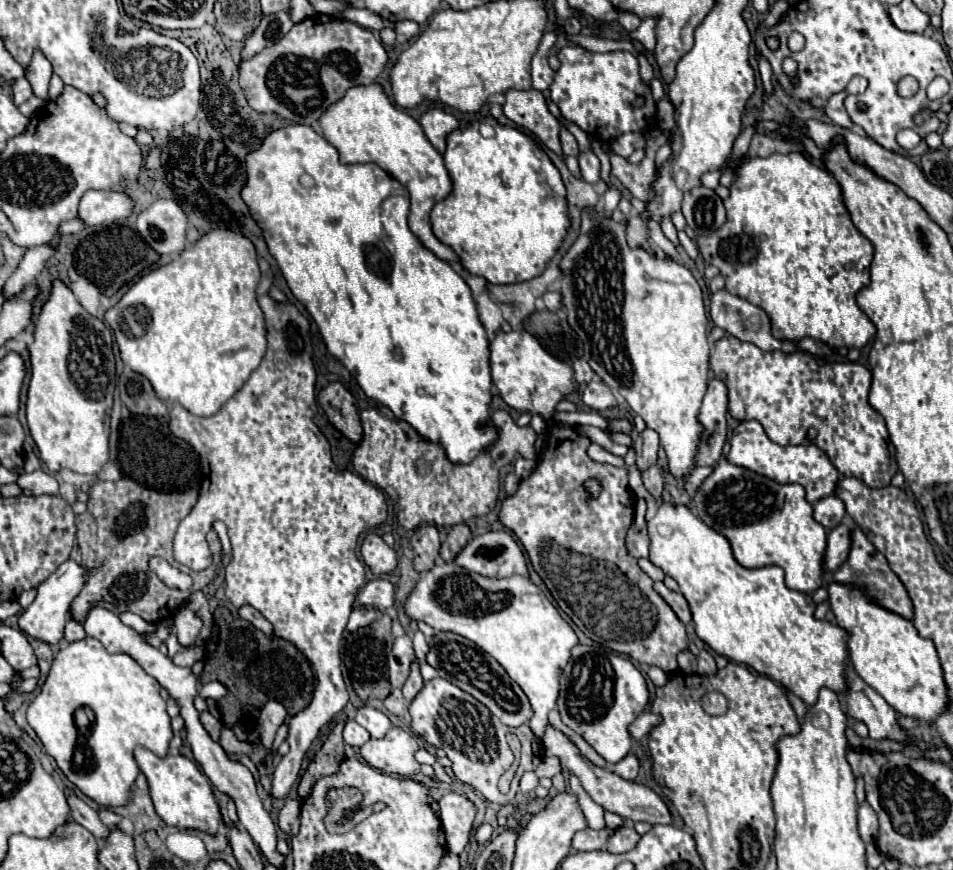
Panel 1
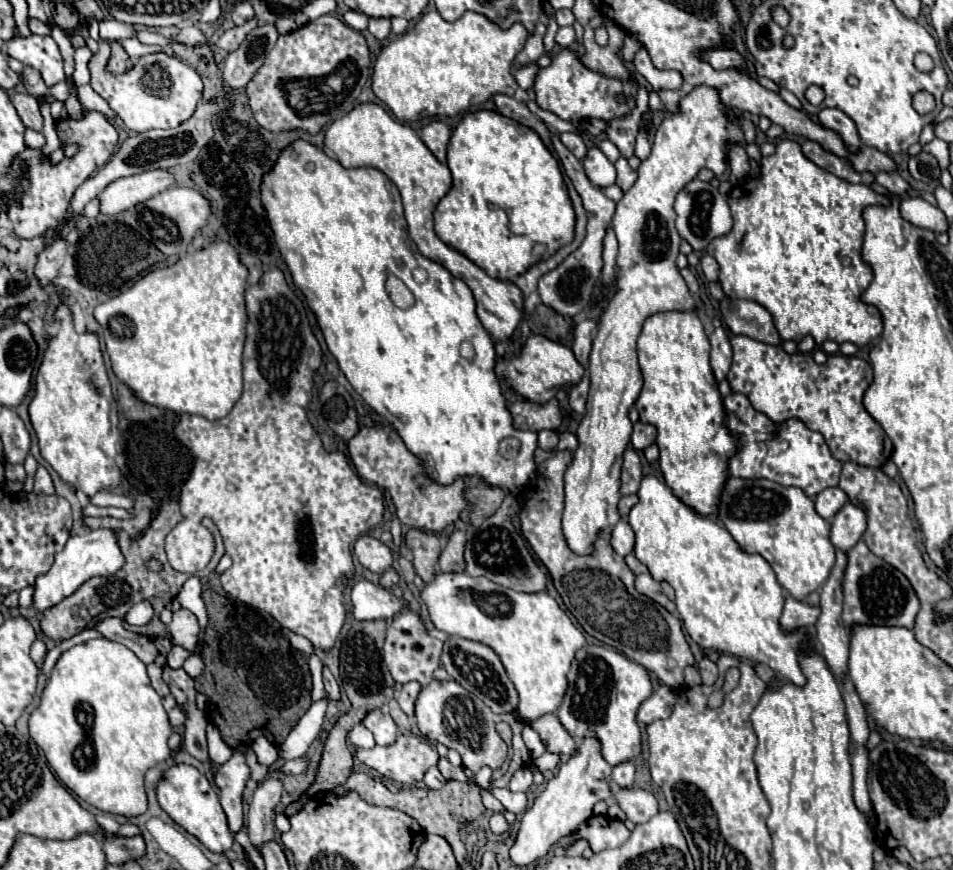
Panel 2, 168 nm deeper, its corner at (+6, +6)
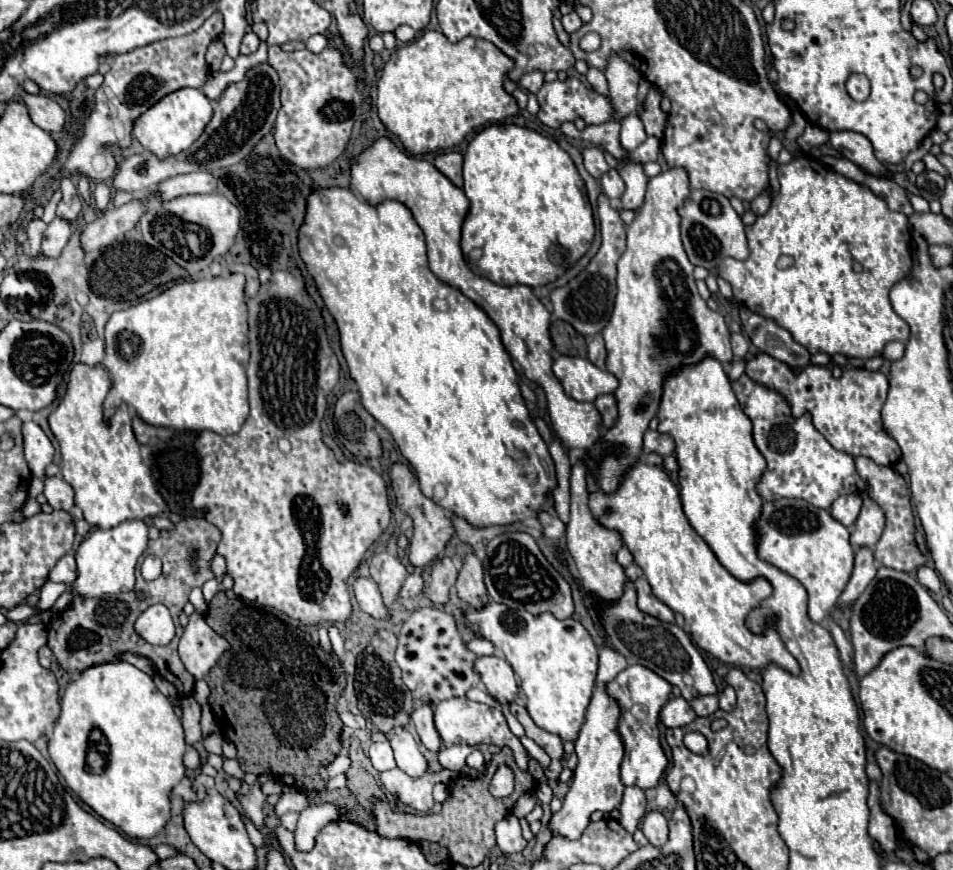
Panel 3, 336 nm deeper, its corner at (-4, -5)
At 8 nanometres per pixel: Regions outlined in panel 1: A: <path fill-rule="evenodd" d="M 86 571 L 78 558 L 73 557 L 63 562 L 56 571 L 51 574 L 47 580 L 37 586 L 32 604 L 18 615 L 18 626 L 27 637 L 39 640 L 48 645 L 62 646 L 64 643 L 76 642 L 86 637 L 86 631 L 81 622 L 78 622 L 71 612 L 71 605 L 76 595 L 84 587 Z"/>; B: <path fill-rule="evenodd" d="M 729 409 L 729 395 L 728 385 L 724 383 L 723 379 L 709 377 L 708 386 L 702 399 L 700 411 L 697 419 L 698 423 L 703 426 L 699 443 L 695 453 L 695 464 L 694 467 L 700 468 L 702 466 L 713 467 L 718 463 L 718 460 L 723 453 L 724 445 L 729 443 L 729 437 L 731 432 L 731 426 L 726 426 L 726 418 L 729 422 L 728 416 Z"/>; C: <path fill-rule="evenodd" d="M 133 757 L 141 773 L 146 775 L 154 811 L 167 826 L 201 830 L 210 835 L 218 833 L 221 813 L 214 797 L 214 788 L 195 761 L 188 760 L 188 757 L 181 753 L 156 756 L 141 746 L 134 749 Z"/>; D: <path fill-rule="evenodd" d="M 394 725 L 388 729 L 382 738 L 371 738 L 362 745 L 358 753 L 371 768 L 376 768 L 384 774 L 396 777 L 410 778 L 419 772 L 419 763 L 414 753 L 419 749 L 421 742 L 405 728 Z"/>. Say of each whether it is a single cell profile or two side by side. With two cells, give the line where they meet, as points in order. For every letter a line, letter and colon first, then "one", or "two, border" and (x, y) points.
A: two, border (70, 610), (66, 615), (64, 625), (62, 639), (64, 642)
B: one
C: one
D: one

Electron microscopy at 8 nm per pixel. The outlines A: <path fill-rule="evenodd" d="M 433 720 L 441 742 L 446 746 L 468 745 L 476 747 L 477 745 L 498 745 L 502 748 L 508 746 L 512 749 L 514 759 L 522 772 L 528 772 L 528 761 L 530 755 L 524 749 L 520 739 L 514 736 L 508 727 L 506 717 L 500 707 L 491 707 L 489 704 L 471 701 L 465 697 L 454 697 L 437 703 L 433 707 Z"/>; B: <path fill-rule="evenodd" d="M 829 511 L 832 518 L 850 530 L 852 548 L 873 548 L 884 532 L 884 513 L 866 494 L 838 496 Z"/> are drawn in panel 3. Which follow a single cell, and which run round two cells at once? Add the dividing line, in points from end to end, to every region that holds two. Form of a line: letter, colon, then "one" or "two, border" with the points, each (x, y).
A: one
B: two, border (863, 495), (860, 510), (850, 531)

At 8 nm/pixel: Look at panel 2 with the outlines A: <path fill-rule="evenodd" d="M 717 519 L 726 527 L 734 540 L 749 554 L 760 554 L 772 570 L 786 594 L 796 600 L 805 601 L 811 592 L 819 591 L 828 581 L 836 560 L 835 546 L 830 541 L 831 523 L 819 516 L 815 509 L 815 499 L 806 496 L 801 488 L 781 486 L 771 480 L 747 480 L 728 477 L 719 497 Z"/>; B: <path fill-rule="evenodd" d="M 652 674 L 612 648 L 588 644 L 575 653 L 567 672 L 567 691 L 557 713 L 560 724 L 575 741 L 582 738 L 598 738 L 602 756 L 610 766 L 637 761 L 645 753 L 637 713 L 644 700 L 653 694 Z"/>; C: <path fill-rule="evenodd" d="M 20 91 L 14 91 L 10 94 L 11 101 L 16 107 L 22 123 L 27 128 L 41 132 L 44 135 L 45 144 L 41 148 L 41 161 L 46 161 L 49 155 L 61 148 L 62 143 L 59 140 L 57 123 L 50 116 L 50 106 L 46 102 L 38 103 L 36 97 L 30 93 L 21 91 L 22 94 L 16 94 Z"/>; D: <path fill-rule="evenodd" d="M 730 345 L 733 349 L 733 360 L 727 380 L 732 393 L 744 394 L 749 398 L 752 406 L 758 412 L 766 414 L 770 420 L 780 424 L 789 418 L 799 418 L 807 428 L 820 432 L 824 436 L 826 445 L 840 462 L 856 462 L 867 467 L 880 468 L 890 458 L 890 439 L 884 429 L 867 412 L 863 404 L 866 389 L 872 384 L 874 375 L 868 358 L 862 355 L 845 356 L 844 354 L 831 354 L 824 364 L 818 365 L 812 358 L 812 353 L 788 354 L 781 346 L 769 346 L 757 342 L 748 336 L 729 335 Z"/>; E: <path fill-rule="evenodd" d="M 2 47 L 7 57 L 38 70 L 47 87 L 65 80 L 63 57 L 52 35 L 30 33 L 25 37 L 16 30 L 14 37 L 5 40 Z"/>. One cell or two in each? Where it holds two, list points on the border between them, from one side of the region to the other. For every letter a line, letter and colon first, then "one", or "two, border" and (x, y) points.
A: one
B: one
C: two, border (40, 104), (38, 107), (42, 116), (43, 132)
D: one
E: one

